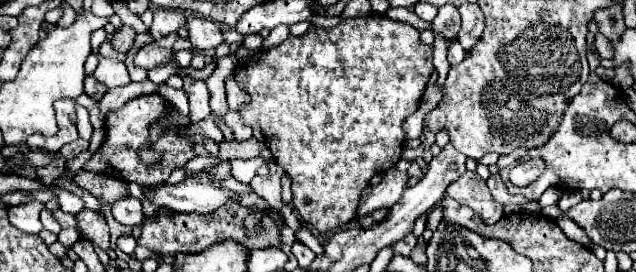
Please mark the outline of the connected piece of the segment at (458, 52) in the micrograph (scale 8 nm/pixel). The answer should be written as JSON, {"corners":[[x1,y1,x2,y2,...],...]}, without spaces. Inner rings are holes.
{"corners":[[452,40,450,42,450,46,448,46,448,62,450,62,450,66,456,66,456,64,460,64,462,60,464,60,464,48,460,46,460,42,458,40]]}

